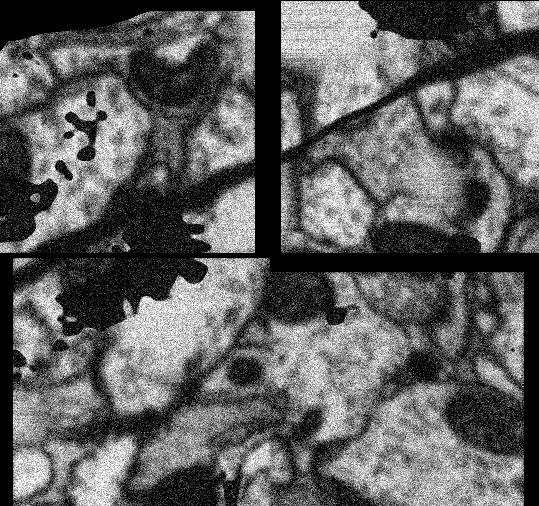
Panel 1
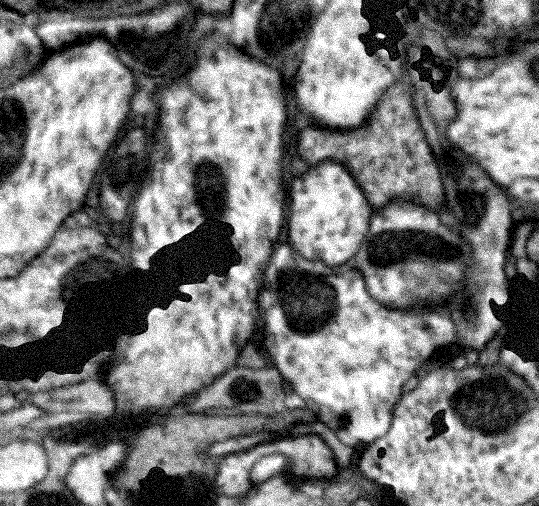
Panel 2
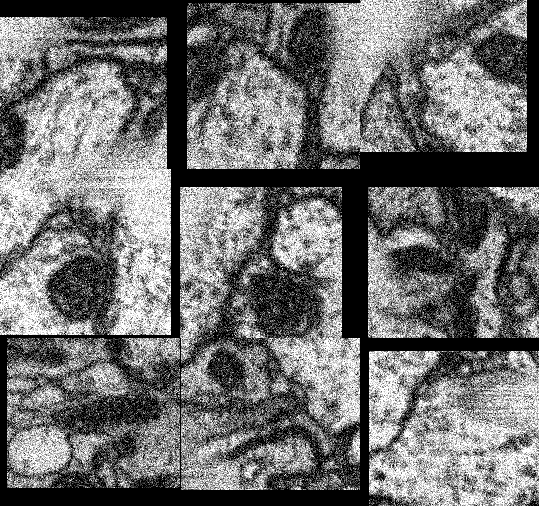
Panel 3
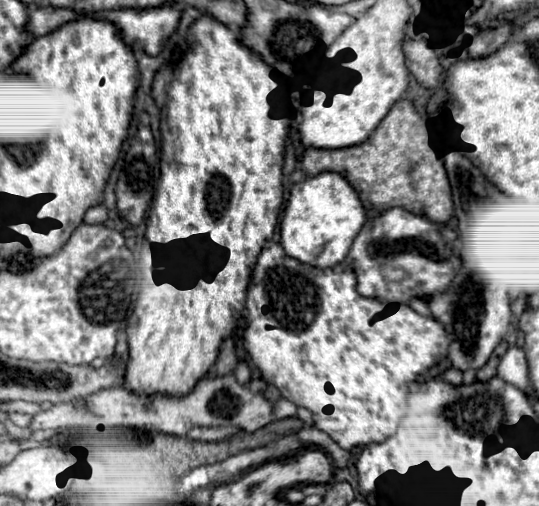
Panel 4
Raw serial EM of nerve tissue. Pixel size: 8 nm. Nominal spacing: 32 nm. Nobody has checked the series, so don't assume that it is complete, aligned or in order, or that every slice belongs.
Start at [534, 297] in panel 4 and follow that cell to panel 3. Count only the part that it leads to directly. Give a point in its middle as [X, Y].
[522, 309]

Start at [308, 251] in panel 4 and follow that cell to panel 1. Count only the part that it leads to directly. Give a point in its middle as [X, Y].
[335, 209]

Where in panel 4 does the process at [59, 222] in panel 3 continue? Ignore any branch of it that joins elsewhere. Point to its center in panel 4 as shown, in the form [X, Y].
[96, 216]

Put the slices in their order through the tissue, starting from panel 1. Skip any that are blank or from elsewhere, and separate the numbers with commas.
1, 2, 3, 4

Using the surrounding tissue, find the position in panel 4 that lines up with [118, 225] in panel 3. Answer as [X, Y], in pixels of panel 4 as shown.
[150, 227]

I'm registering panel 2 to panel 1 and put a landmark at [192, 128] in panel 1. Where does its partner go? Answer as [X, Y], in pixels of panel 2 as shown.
[172, 90]

